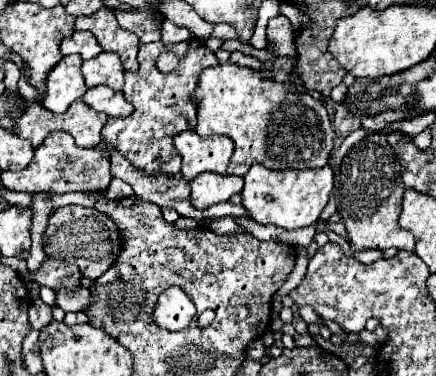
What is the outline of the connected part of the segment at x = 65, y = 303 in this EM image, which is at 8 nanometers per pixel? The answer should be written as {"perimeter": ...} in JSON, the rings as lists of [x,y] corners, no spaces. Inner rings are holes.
{"perimeter":[[[76,286],[72,290],[60,288],[56,292],[56,306],[60,306],[64,312],[80,312],[90,302],[90,290],[84,286]]]}

